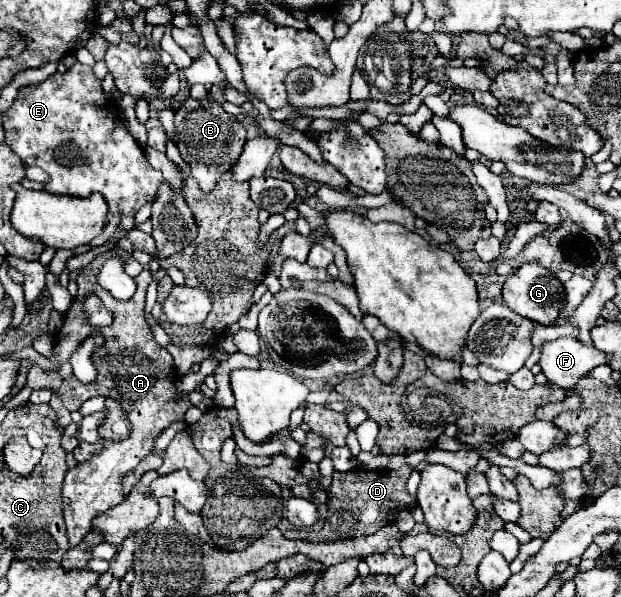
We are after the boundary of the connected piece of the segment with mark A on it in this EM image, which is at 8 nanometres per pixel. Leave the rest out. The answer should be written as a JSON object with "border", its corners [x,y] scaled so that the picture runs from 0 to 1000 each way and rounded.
{"border":[[[177,417],[177,420],[171,420],[171,424],[161,424],[161,427],[158,427],[155,434],[148,434],[138,447],[129,451],[126,467],[122,467],[122,474],[126,474],[126,494],[122,494],[116,514],[113,514],[110,524],[106,524],[103,548],[97,551],[97,558],[93,558],[93,564],[90,564],[87,598],[81,601],[81,605],[87,608],[87,615],[93,615],[97,605],[110,605],[110,601],[113,601],[113,591],[129,578],[129,571],[135,571],[142,561],[148,561],[148,558],[155,554],[151,548],[145,548],[145,544],[138,541],[138,531],[135,531],[135,521],[132,521],[132,504],[135,504],[135,497],[145,494],[145,491],[155,491],[155,494],[164,501],[164,508],[184,524],[184,544],[180,544],[180,548],[161,551],[161,558],[167,561],[171,575],[167,575],[167,581],[155,585],[155,591],[151,591],[151,598],[148,598],[148,601],[151,601],[151,611],[155,611],[155,618],[158,618],[158,635],[148,638],[148,642],[142,642],[142,645],[135,645],[135,642],[129,642],[122,631],[116,631],[116,635],[100,635],[100,631],[93,628],[93,621],[74,625],[74,621],[68,621],[64,615],[52,615],[48,625],[45,625],[45,645],[48,645],[48,652],[55,652],[55,655],[58,655],[58,652],[81,652],[84,658],[90,658],[90,662],[100,668],[100,675],[103,675],[103,682],[106,682],[110,688],[122,688],[135,672],[142,672],[142,668],[151,665],[151,662],[167,662],[167,665],[187,668],[187,672],[196,678],[196,685],[203,688],[203,695],[206,695],[206,702],[209,702],[209,709],[213,709],[213,725],[209,725],[206,735],[200,735],[200,739],[171,739],[171,735],[164,735],[167,752],[164,752],[161,759],[155,759],[145,772],[129,776],[129,779],[122,779],[119,786],[113,786],[113,789],[106,792],[103,816],[100,816],[100,839],[103,839],[100,863],[103,863],[103,873],[106,873],[106,896],[110,896],[113,916],[122,916],[122,913],[142,896],[142,889],[148,886],[148,869],[151,869],[151,866],[158,866],[164,856],[174,856],[177,849],[184,849],[184,846],[190,846],[190,843],[196,839],[196,799],[200,799],[206,789],[213,789],[213,786],[245,755],[248,735],[251,735],[264,719],[271,719],[280,705],[296,702],[296,692],[309,682],[309,675],[303,672],[303,662],[293,662],[290,668],[280,668],[280,662],[283,662],[283,631],[287,631],[287,628],[283,628],[283,615],[280,615],[280,605],[277,605],[277,598],[248,571],[248,561],[245,561],[245,554],[242,554],[242,548],[238,548],[238,541],[235,541],[235,531],[232,531],[235,484],[238,484],[238,477],[242,477],[242,471],[245,471],[242,454],[232,451],[232,454],[219,464],[219,491],[216,491],[216,497],[206,501],[206,504],[184,501],[171,484],[161,481],[161,474],[158,474],[158,467],[155,467],[155,451],[158,451],[158,457],[161,457],[167,437],[187,430],[187,424],[193,424],[193,434],[200,434],[200,420],[193,420],[193,417]]]}

